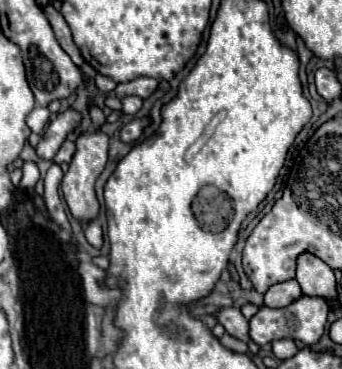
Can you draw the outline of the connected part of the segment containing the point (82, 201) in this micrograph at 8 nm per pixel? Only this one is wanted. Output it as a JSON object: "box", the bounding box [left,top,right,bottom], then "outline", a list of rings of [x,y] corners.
{"box":[60,131,110,223],"outline":[[[104,131],[82,133],[76,139],[76,153],[74,153],[74,157],[70,161],[70,169],[66,171],[60,187],[62,187],[62,195],[64,195],[66,203],[68,203],[70,213],[80,223],[88,223],[88,221],[92,221],[92,219],[96,219],[100,215],[100,203],[96,199],[94,183],[96,183],[98,175],[106,167],[106,161],[108,161],[108,145],[110,145],[110,139],[108,139],[108,135]]]}

